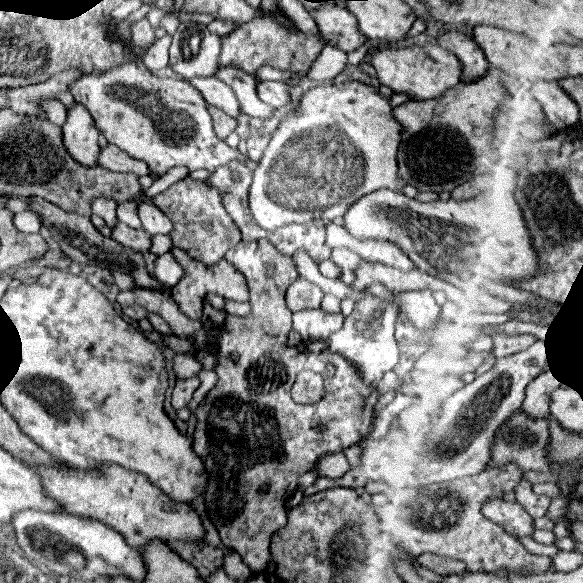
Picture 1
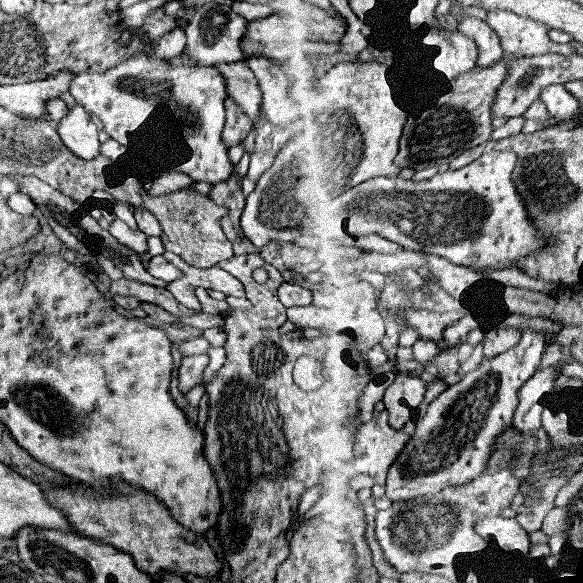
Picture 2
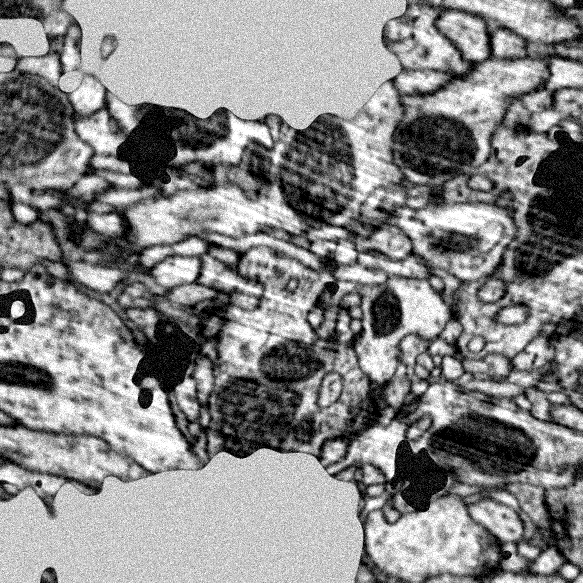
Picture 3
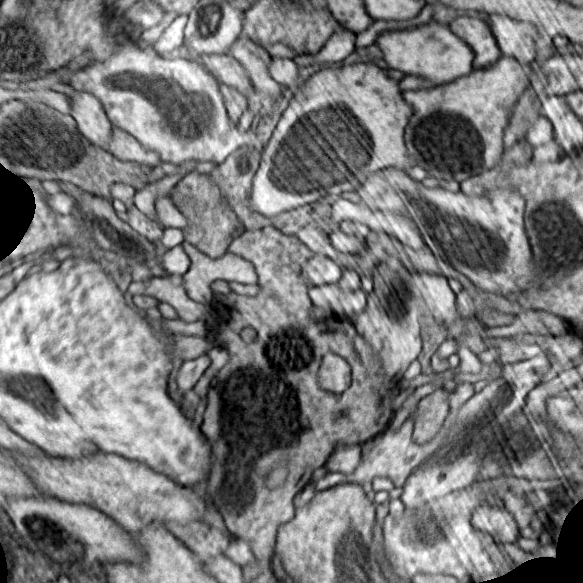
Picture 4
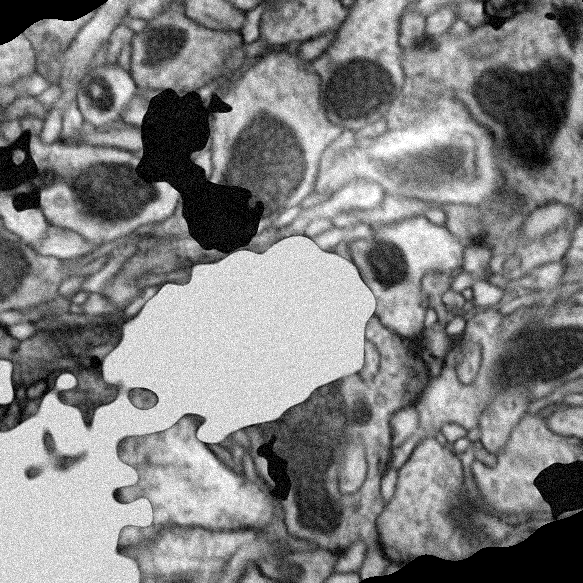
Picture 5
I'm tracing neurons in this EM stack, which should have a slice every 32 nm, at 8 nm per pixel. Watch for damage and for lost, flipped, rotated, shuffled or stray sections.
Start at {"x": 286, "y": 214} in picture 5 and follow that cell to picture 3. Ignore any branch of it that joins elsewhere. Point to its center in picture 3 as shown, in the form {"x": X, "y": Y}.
{"x": 326, "y": 233}

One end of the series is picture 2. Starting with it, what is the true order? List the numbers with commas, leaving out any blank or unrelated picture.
2, 1, 4, 5, 3

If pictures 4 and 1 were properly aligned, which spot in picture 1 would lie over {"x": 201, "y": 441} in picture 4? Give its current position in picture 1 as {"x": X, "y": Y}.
{"x": 192, "y": 460}

